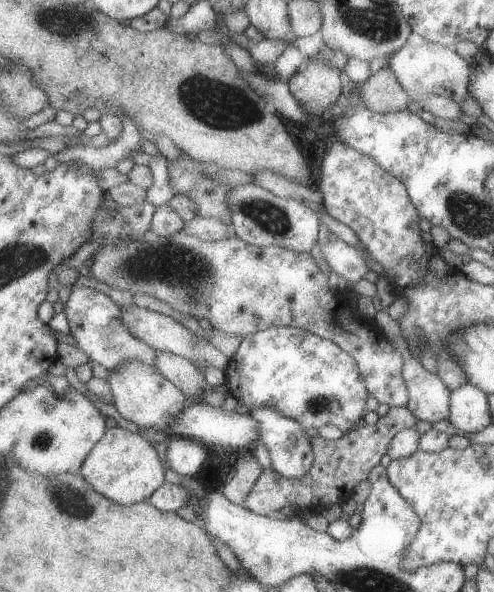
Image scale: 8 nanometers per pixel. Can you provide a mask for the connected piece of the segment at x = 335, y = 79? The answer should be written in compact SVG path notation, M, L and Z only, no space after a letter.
M318 56L309 58L302 71L292 80L292 92L310 112L321 115L330 110L338 100L342 72L330 62L322 62Z

